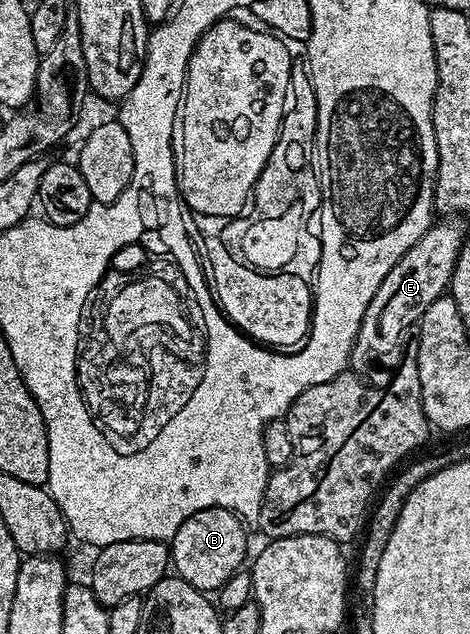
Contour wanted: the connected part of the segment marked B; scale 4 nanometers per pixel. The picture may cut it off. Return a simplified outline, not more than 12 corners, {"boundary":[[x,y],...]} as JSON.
{"boundary":[[237,514],[189,515],[169,542],[174,572],[214,594],[248,560]]}

